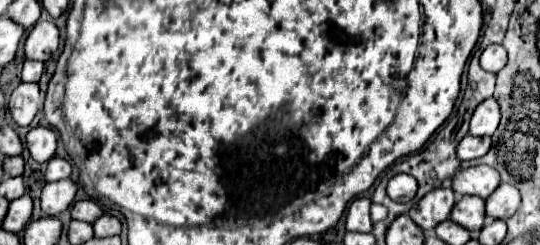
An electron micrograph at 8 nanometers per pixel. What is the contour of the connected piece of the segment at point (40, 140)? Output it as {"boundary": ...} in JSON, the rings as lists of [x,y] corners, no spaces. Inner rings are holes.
{"boundary":[[[34,127],[26,135],[26,147],[30,151],[30,157],[38,163],[44,163],[50,157],[54,157],[56,143],[58,143],[58,137],[48,127]]]}

